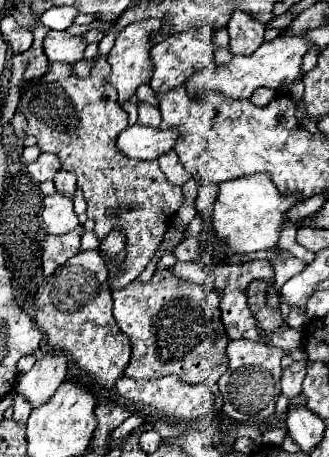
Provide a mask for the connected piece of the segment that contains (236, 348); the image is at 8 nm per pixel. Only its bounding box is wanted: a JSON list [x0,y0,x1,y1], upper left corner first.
[218,340,284,424]

